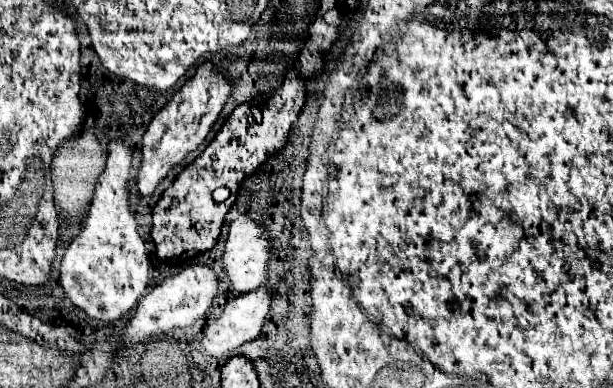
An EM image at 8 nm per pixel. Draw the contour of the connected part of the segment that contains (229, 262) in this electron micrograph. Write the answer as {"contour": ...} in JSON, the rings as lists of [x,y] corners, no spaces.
{"contour":[[[240,215],[230,221],[222,263],[224,263],[226,277],[230,281],[232,291],[248,293],[248,291],[258,289],[266,281],[266,265],[270,261],[270,245],[272,245],[272,241],[266,237],[266,227],[262,227],[260,223],[250,221],[246,215]]]}

